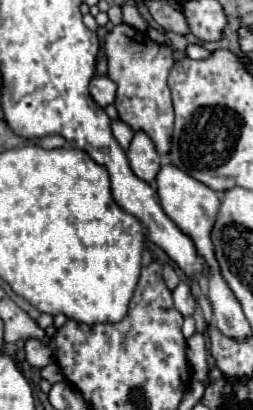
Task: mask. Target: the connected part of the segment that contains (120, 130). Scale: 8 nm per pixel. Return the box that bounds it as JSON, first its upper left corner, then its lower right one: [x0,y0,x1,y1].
[111,119,133,149]

